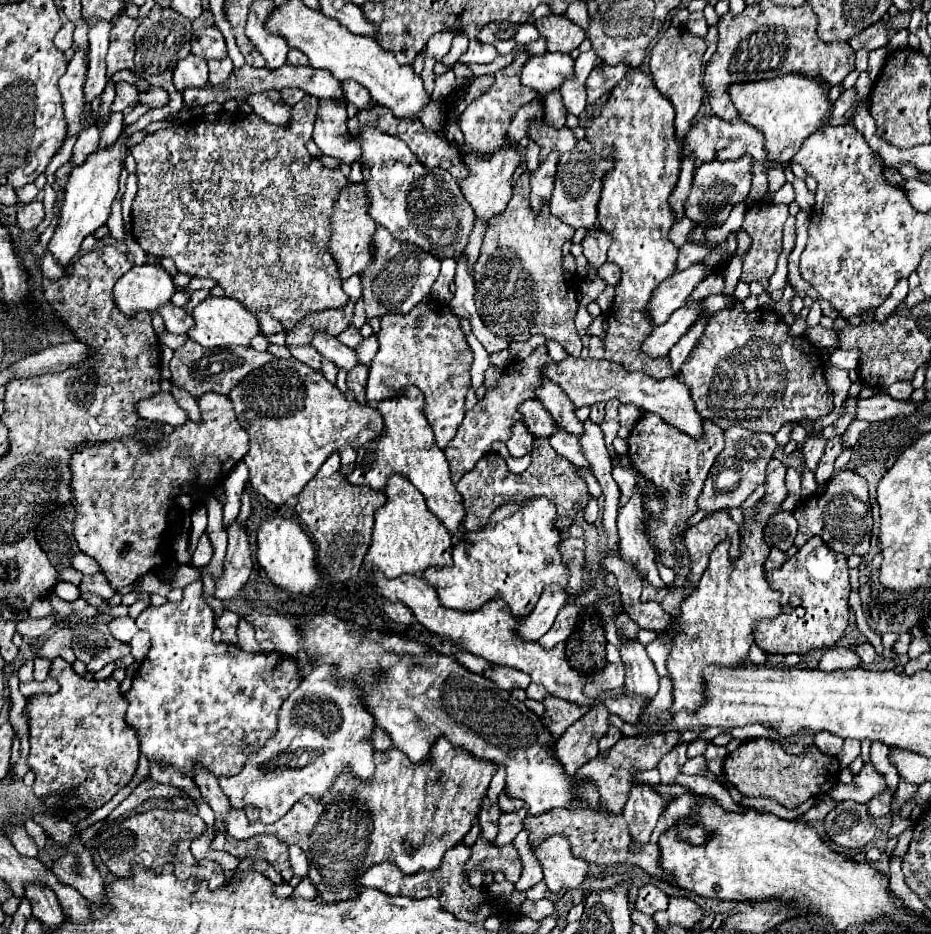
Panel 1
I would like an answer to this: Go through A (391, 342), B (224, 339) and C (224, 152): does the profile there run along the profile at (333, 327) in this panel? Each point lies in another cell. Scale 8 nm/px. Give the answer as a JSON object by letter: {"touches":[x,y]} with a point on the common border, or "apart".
{"A":"apart","B":"apart","C":{"touches":[317,311]}}

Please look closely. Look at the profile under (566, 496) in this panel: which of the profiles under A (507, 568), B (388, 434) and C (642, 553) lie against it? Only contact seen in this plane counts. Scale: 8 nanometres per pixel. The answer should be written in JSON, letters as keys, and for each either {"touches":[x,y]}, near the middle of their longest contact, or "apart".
{"A":{"touches":[519,501]},"B":{"touches":[462,507]},"C":"apart"}

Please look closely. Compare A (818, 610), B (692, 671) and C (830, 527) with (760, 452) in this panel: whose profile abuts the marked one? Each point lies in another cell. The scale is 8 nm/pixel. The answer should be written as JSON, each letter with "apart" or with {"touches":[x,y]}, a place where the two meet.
{"A":"apart","B":{"touches":[765,470]},"C":"apart"}

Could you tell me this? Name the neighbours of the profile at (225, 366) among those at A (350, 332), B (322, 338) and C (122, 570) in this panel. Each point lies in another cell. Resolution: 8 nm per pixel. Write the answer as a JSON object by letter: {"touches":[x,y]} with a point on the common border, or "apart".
{"A":"apart","B":"apart","C":{"touches":[212,391]}}

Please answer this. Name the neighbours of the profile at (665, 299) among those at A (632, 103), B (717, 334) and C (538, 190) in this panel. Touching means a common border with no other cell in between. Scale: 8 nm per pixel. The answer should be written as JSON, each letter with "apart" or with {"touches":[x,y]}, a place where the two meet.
{"A":{"touches":[649,300]},"B":"apart","C":"apart"}

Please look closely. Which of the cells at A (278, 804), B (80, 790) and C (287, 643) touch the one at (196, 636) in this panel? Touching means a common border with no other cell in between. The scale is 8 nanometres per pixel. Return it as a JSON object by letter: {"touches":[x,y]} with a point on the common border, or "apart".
{"A":{"touches":[271,737]},"B":{"touches":[129,725]},"C":{"touches":[285,654]}}

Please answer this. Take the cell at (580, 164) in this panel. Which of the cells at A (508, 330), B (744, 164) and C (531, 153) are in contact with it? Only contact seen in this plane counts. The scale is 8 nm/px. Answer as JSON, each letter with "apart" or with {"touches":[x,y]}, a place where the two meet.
{"A":{"touches":[559,219]},"B":"apart","C":"apart"}

